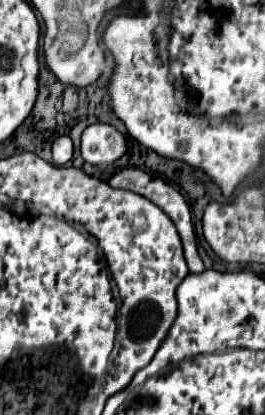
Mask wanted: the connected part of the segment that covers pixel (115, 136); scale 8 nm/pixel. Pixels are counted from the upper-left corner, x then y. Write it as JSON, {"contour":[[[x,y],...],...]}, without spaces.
{"contour":[[[90,124],[82,132],[82,158],[94,166],[110,164],[126,152],[124,136],[110,124]]]}

